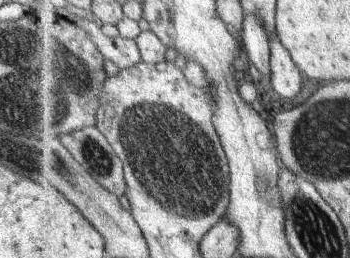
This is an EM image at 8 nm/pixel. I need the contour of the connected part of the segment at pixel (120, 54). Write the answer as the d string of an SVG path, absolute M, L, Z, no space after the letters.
M102 32L95 35L95 43L103 55L111 61L115 61L122 69L130 68L142 61L142 55L133 38L124 38L121 35L108 37Z

